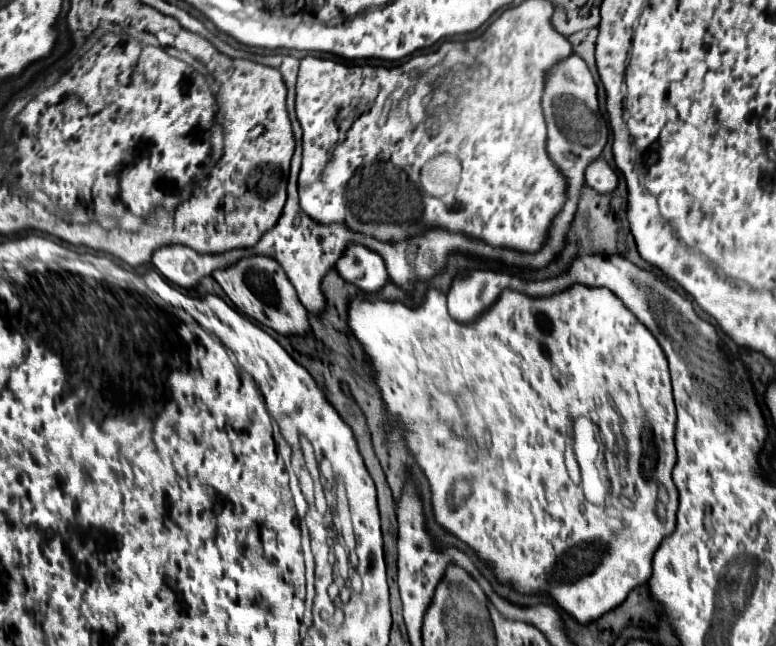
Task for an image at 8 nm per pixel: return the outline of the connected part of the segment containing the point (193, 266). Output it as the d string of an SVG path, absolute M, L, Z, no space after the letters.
M182 244L160 246L152 254L152 266L170 282L190 288L202 280L202 254Z

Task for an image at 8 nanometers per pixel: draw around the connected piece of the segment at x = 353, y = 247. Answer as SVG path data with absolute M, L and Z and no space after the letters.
M350 242L346 246L344 254L336 262L336 270L338 274L342 274L342 278L356 284L368 294L380 292L388 280L382 256L358 242Z

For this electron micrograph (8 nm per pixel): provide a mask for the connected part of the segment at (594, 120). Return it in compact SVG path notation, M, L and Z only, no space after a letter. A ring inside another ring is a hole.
M578 54L568 56L566 60L554 64L544 78L544 94L542 94L542 110L546 118L548 138L546 138L546 152L558 172L566 180L566 202L554 220L554 226L562 228L566 232L566 226L570 226L574 216L574 206L578 204L578 192L584 186L584 170L590 164L590 160L598 158L602 154L602 148L608 138L608 126L606 120L600 116L598 110L598 88L596 82L584 64L584 60Z

